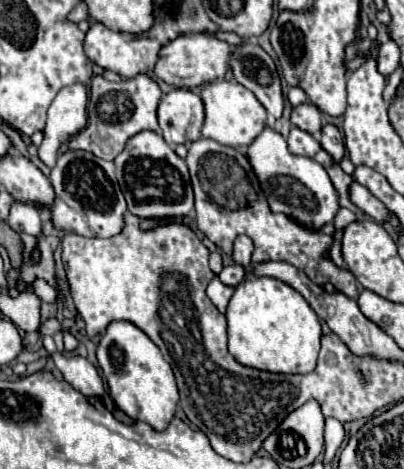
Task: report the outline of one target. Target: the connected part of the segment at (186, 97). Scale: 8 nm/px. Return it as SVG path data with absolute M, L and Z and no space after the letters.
M175 88L161 96L157 118L167 144L187 146L201 138L203 102L189 88Z

